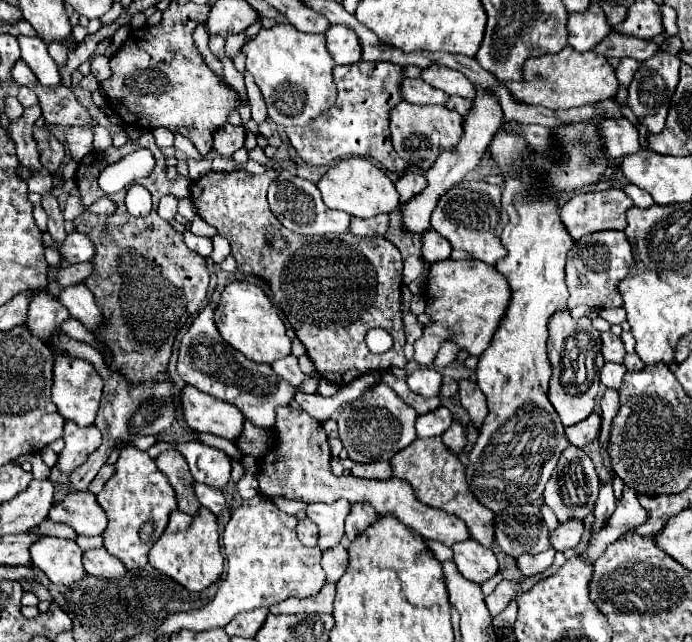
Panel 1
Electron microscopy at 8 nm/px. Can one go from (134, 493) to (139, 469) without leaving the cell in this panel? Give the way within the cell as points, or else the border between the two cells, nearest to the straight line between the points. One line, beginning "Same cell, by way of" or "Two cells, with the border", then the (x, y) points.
Same cell, by way of (138, 482)

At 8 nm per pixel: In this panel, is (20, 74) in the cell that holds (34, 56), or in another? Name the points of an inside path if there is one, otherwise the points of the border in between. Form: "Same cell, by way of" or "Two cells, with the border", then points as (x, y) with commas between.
Two cells, with the border (22, 59), (31, 68), (37, 80), (41, 83), (41, 87)

